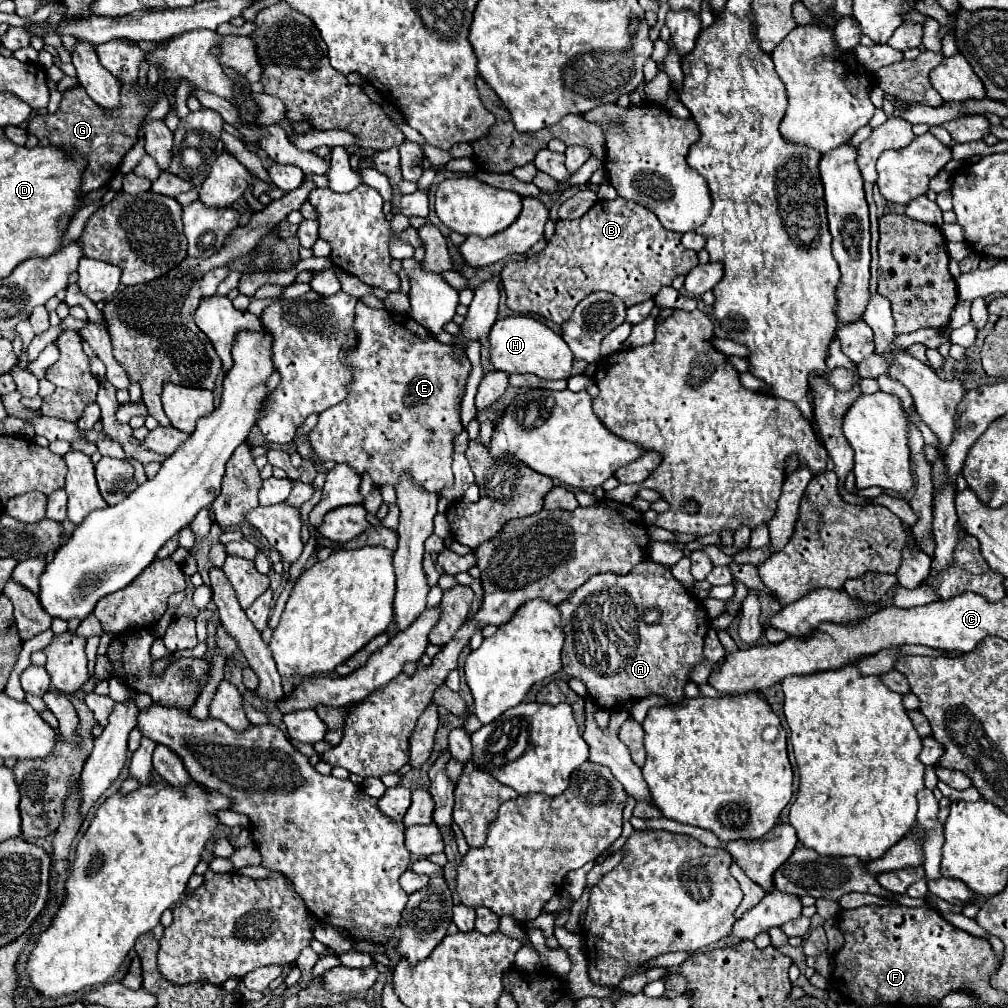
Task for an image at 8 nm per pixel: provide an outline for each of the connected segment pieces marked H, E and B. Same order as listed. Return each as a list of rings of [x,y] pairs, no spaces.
[[[504,317],[492,325],[490,331],[490,361],[494,369],[504,373],[532,373],[540,379],[568,379],[572,373],[572,351],[548,325],[532,317]]]
[[[362,301],[356,303],[356,329],[358,329],[358,345],[356,349],[352,351],[344,351],[342,357],[348,361],[348,365],[354,369],[354,383],[350,385],[350,393],[348,397],[340,403],[340,405],[334,405],[330,409],[326,409],[324,413],[320,413],[320,419],[318,419],[318,425],[310,431],[310,447],[312,451],[324,459],[324,461],[334,461],[334,463],[348,463],[350,467],[354,467],[360,475],[364,471],[370,473],[372,481],[376,485],[384,485],[384,483],[390,483],[390,485],[396,485],[398,483],[398,477],[402,471],[408,471],[412,475],[414,481],[418,481],[424,489],[428,491],[442,491],[444,487],[450,487],[454,483],[454,475],[452,475],[452,441],[454,437],[464,429],[462,427],[462,421],[460,421],[460,401],[462,401],[462,395],[464,395],[464,389],[466,389],[466,379],[468,379],[468,373],[470,373],[470,361],[464,353],[456,351],[452,345],[444,345],[444,343],[438,343],[434,339],[434,335],[430,331],[426,331],[420,323],[416,323],[410,315],[398,315],[398,313],[390,313],[390,311],[382,311],[382,309],[372,309],[368,305],[364,305]]]
[[[616,197],[612,201],[598,201],[580,219],[556,221],[554,237],[548,241],[546,249],[542,249],[538,255],[526,257],[522,261],[508,261],[504,265],[500,277],[504,291],[508,295],[506,305],[516,313],[536,313],[560,325],[572,315],[574,307],[594,291],[606,291],[618,295],[626,307],[644,303],[648,299],[654,299],[654,295],[662,287],[672,285],[674,277],[684,275],[698,265],[698,253],[686,249],[680,243],[680,237],[682,237],[680,233],[664,229],[658,217],[650,209],[634,201],[626,201],[622,197]]]

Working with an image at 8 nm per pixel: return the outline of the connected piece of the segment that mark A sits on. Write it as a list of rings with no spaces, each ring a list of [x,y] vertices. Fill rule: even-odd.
[[[642,561],[626,575],[594,575],[564,603],[560,603],[560,611],[566,633],[562,647],[562,669],[568,677],[580,679],[588,687],[588,695],[600,709],[622,709],[628,701],[650,695],[664,695],[670,699],[670,703],[684,699],[688,673],[704,659],[702,649],[710,629],[710,619],[704,605],[672,577],[670,567],[654,561]]]

